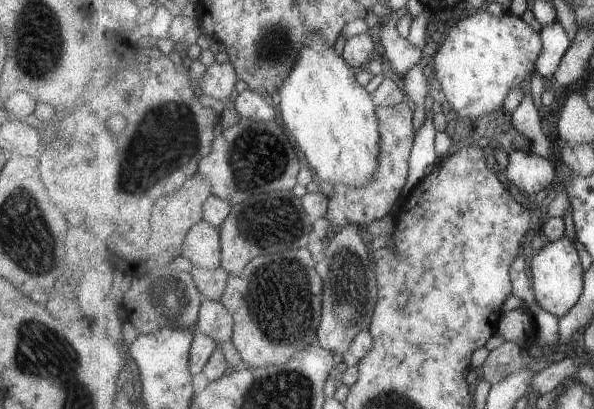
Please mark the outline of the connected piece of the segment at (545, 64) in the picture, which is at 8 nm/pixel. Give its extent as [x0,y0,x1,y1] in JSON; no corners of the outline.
[537,20,573,81]

